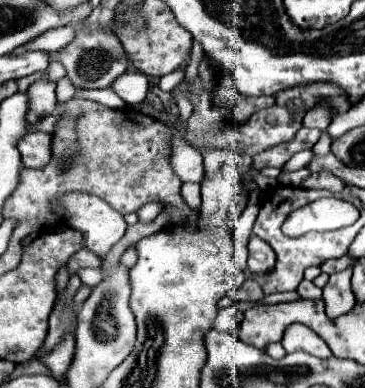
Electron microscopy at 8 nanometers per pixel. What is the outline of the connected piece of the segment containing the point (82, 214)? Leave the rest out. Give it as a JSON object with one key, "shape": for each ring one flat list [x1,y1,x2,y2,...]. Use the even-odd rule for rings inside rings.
{"shape":[[69,193,63,195,63,199,57,201,57,207,65,211,65,219,69,223,69,227,75,227,83,233,85,237,85,247,91,249,93,253,97,253,99,257,107,257,107,253,111,251,111,247,125,235,127,231,127,223,123,219,121,213,117,213,107,201,101,201,95,195,85,195,85,193]]}

